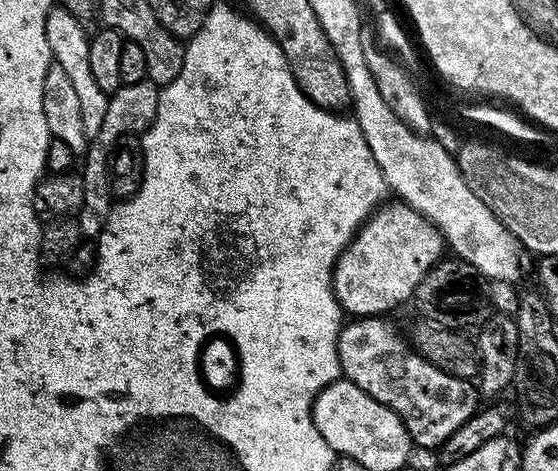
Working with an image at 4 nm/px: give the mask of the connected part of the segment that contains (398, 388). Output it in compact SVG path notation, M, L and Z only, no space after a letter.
M365 316L363 318L353 319L351 322L345 323L340 329L340 341L338 342L338 356L340 358L340 370L343 379L349 380L352 383L356 383L358 387L370 394L370 397L377 399L378 402L384 403L392 411L396 411L397 414L404 420L405 428L409 432L409 437L412 439L413 445L417 449L420 448L432 448L432 450L439 449L442 442L446 442L446 438L450 438L450 434L454 434L454 430L458 430L458 426L465 424L470 417L478 410L478 388L472 380L463 380L461 377L451 376L446 370L440 369L438 366L428 361L423 354L416 351L411 343L395 328L394 325L388 321L388 318L384 316Z

